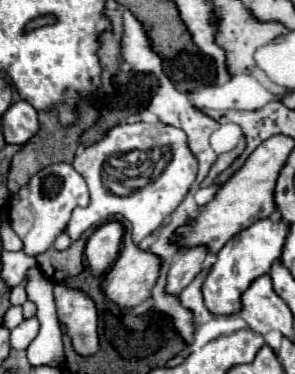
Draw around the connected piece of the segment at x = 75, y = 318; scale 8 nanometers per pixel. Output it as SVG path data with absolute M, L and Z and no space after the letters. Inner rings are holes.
M54 282L54 302L56 302L56 314L60 324L66 326L66 334L72 340L72 348L80 356L92 356L98 350L98 314L96 314L96 304L94 300L78 290L66 286L66 282Z

